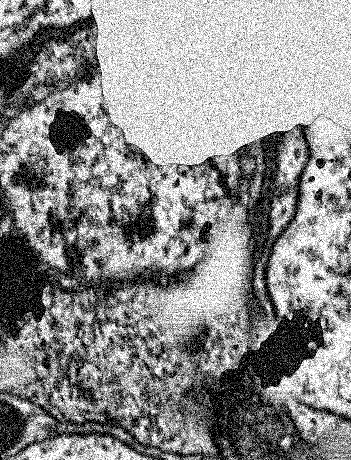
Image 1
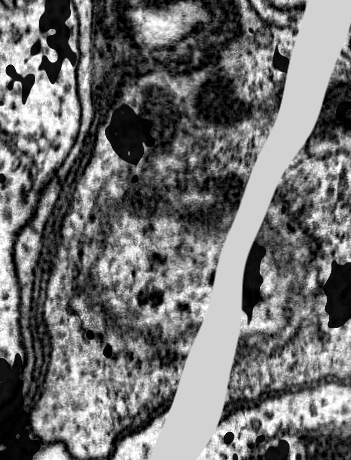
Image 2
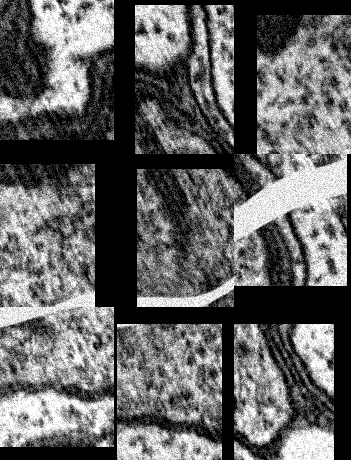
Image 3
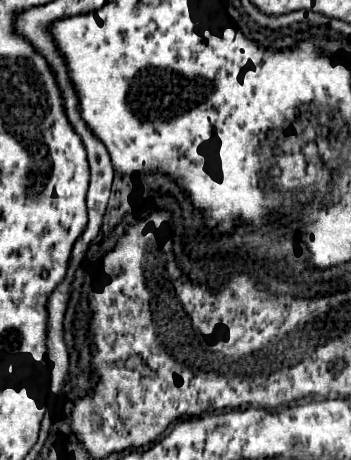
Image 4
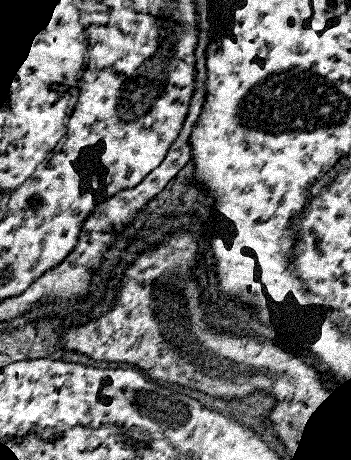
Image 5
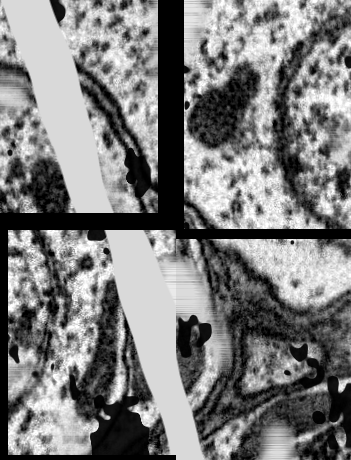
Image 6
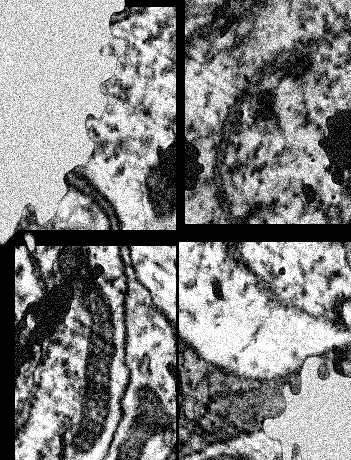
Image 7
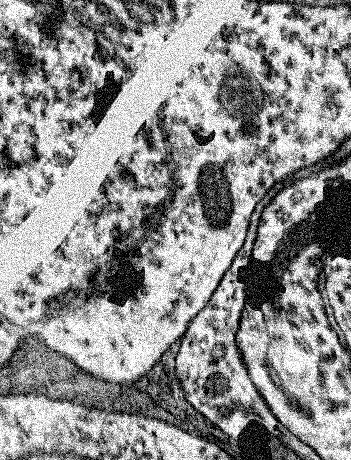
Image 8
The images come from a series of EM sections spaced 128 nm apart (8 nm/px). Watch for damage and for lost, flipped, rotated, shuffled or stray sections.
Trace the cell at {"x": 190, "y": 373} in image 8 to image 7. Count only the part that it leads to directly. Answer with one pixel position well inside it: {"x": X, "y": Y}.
{"x": 156, "y": 406}

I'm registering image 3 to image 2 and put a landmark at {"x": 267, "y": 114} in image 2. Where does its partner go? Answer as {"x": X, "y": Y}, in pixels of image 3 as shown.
{"x": 15, "y": 111}

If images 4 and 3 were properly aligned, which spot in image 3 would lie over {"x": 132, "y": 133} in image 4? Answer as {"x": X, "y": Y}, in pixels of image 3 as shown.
{"x": 168, "y": 77}

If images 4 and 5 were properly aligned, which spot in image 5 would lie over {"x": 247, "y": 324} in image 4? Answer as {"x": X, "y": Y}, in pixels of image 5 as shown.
{"x": 235, "y": 329}

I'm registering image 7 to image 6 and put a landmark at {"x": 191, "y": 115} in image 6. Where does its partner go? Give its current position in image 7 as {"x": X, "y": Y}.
{"x": 148, "y": 159}

